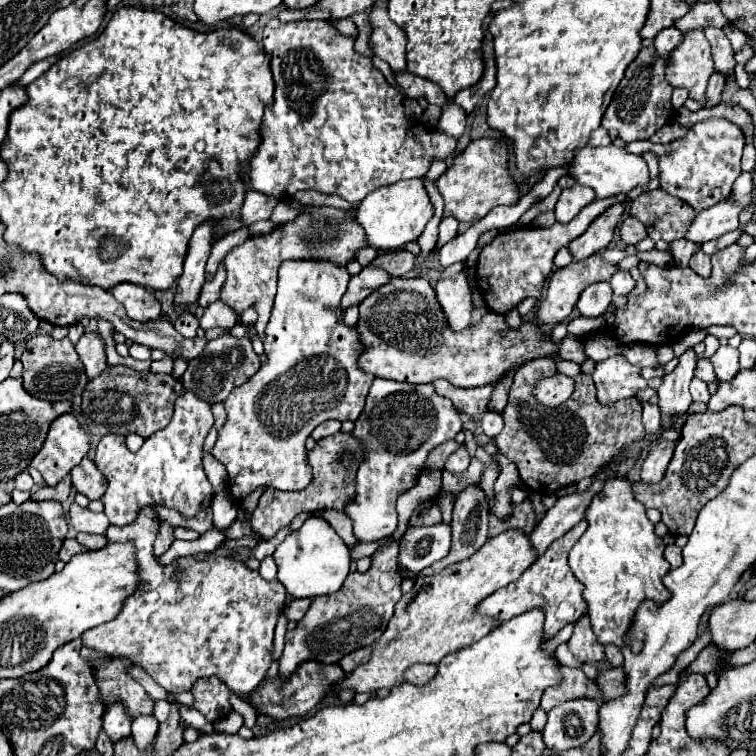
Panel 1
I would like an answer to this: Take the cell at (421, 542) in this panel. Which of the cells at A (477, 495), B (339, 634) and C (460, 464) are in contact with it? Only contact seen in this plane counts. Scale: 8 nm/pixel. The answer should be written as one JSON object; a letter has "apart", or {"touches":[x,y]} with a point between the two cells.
{"A":{"touches":[449,549]},"B":{"touches":[398,558]},"C":"apart"}

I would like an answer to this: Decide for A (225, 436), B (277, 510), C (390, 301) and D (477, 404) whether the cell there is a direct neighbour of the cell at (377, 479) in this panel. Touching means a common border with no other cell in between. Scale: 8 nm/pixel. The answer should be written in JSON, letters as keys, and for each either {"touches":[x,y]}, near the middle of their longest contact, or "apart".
{"A":{"touches":[365,400]},"B":{"touches":[356,470]},"C":{"touches":[402,381]},"D":{"touches":[445,397]}}

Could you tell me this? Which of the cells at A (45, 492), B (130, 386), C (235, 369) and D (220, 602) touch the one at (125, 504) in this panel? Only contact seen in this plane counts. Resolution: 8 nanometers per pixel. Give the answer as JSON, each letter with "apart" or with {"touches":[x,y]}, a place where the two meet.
{"A":"apart","B":{"touches":[171,417]},"C":{"touches":[199,397]},"D":{"touches":[135,515]}}

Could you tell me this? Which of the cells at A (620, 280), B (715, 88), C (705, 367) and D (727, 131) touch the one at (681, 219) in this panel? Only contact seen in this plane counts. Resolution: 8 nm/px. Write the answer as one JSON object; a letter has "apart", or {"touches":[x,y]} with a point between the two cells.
{"A":"apart","B":"apart","C":"apart","D":{"touches":[679,197]}}

